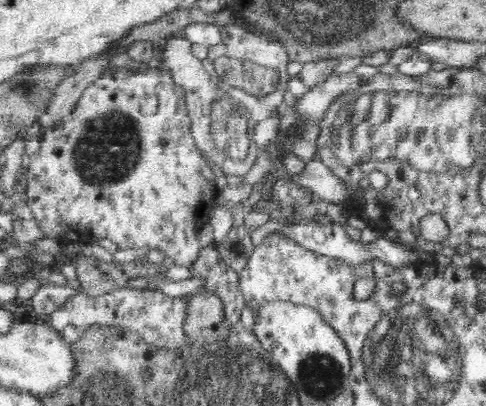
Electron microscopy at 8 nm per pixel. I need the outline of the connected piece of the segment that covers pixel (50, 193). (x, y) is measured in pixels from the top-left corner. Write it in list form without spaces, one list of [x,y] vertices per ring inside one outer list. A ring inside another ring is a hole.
[[[108,67],[100,77],[88,84],[84,89],[72,113],[59,119],[50,131],[42,135],[40,150],[30,156],[27,178],[26,205],[32,211],[34,221],[40,230],[50,237],[57,237],[64,241],[71,239],[90,240],[110,239],[119,249],[158,249],[164,253],[167,260],[179,266],[189,266],[196,261],[197,251],[201,248],[196,234],[209,219],[209,211],[216,205],[218,189],[216,175],[210,165],[206,163],[203,154],[196,148],[194,139],[190,136],[190,118],[183,91],[171,80],[164,69],[117,69]]]

